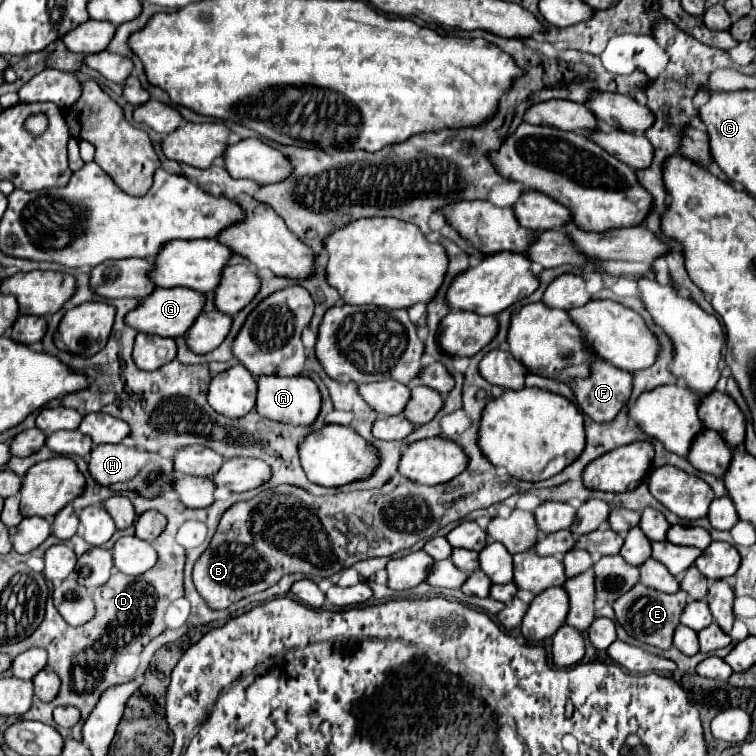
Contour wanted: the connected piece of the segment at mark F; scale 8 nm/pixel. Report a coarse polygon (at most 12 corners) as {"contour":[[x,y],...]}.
{"contour":[[593,358],[587,378],[569,382],[595,422],[617,416],[631,374]]}

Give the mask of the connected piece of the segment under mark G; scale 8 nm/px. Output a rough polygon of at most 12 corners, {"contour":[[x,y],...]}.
{"contour":[[155,288],[125,316],[137,332],[185,336],[205,296]]}

